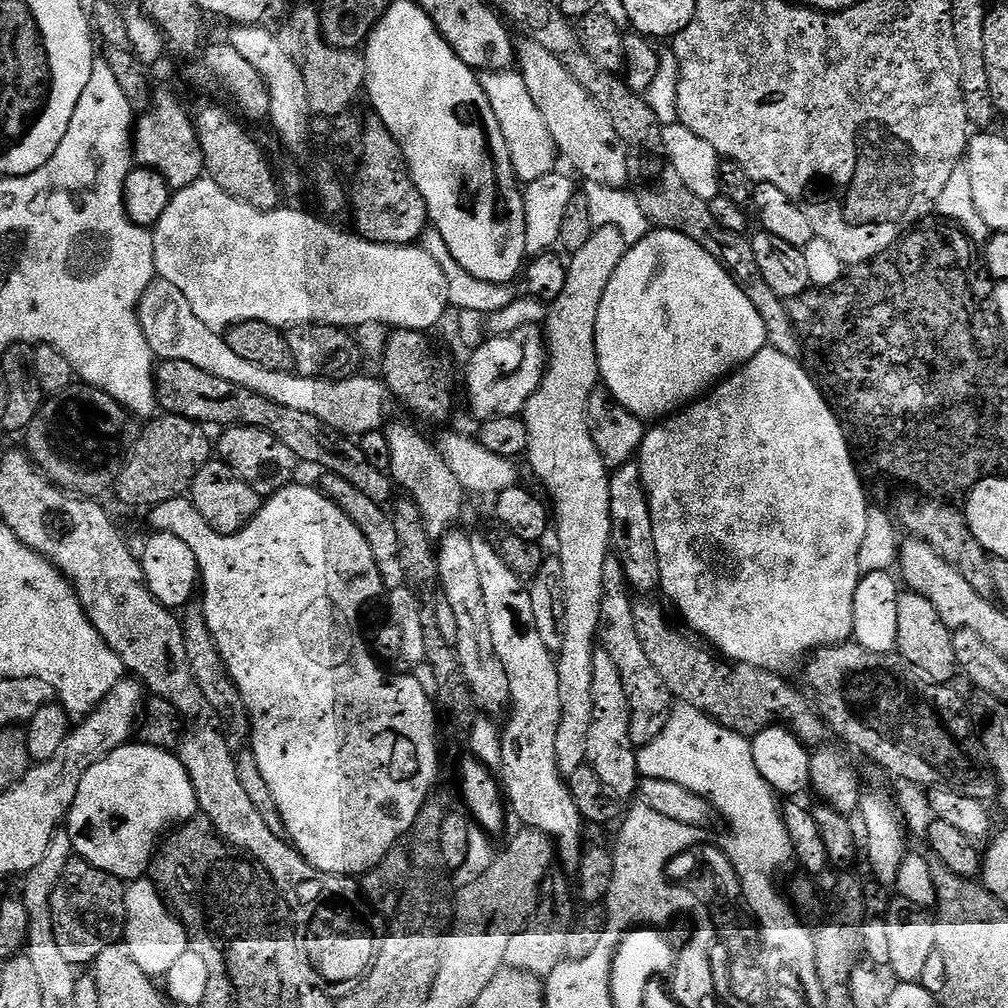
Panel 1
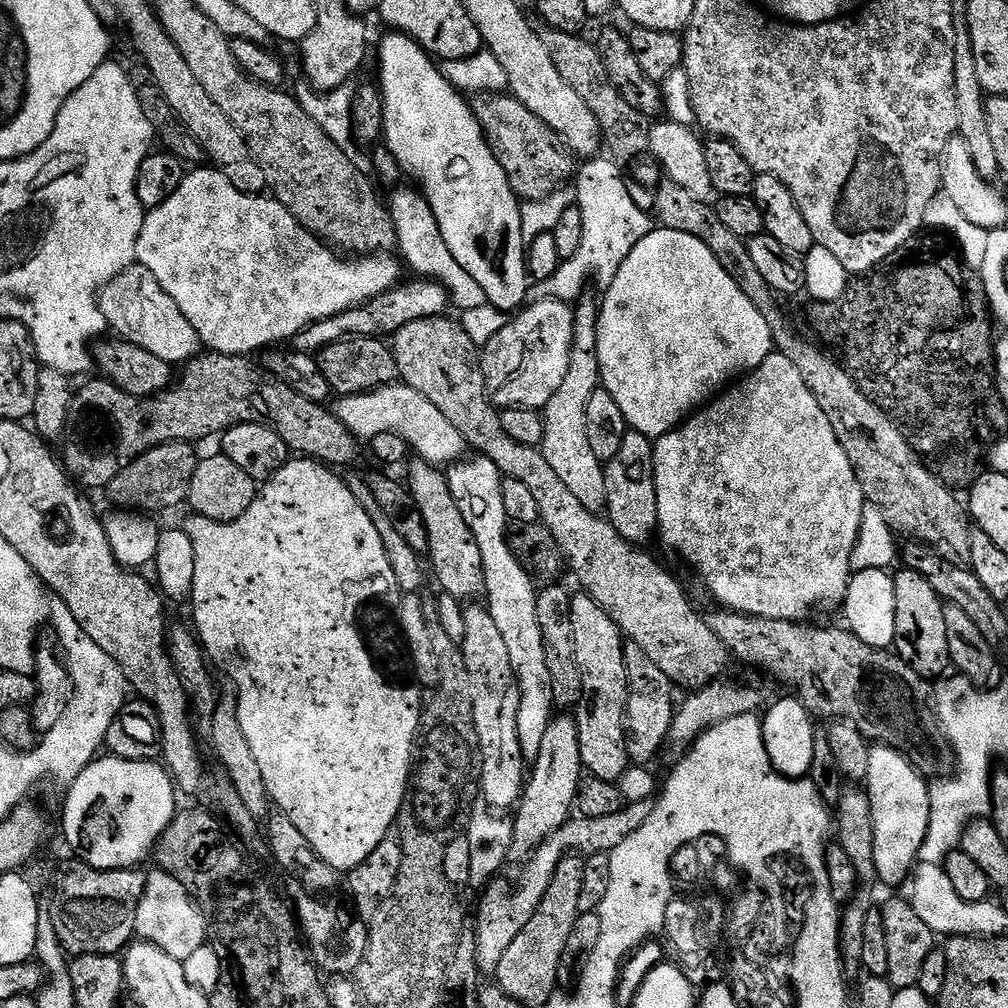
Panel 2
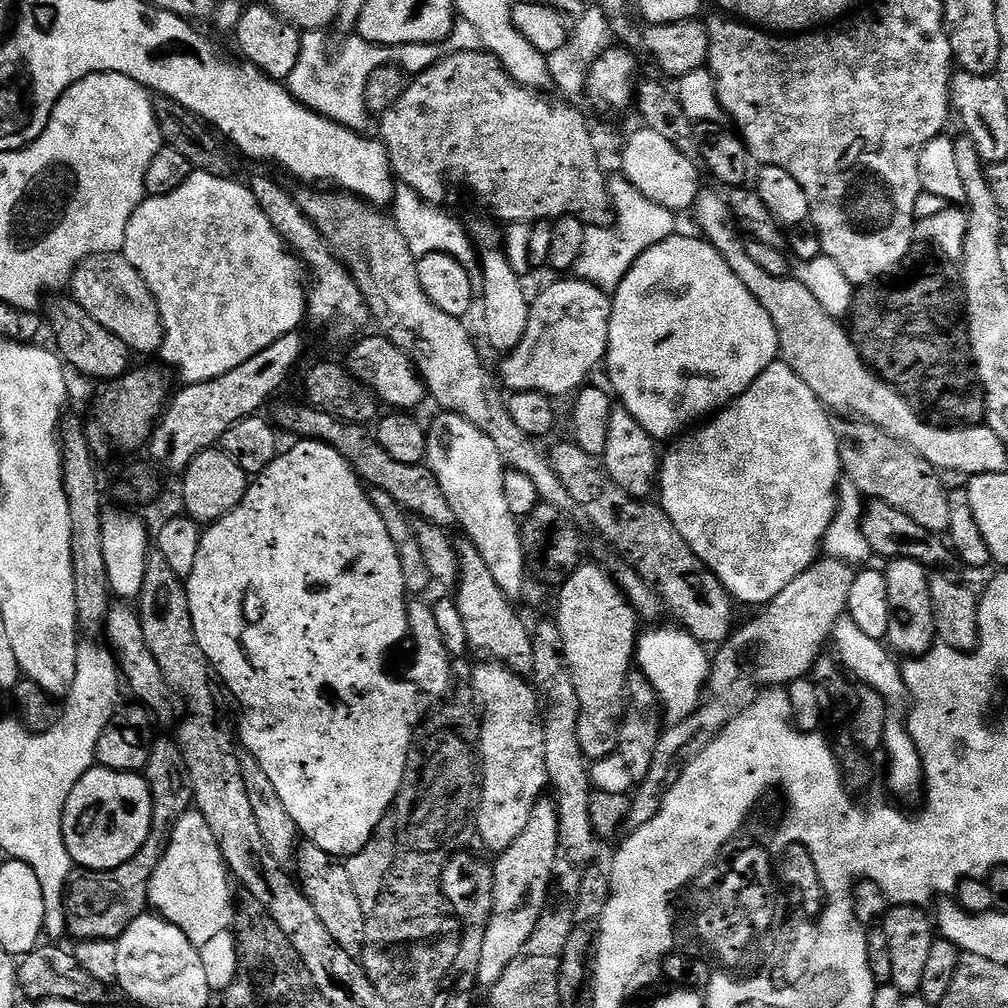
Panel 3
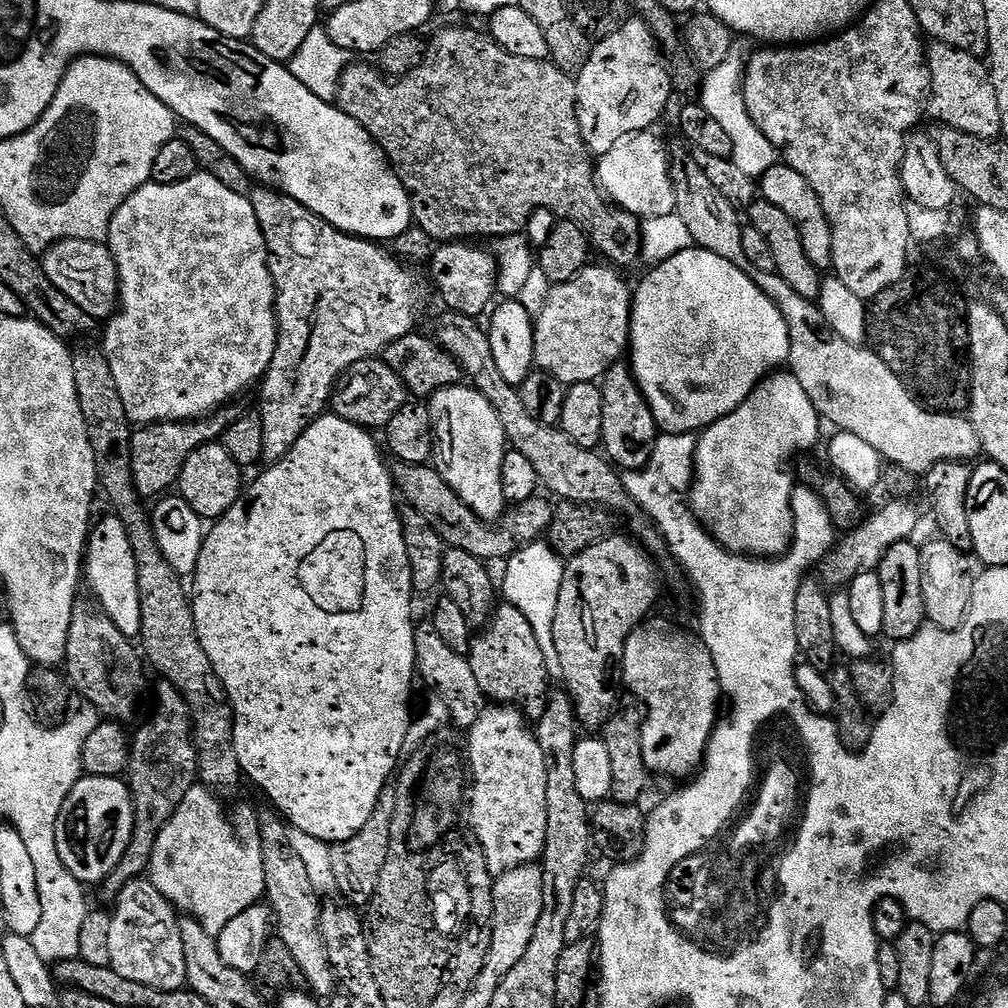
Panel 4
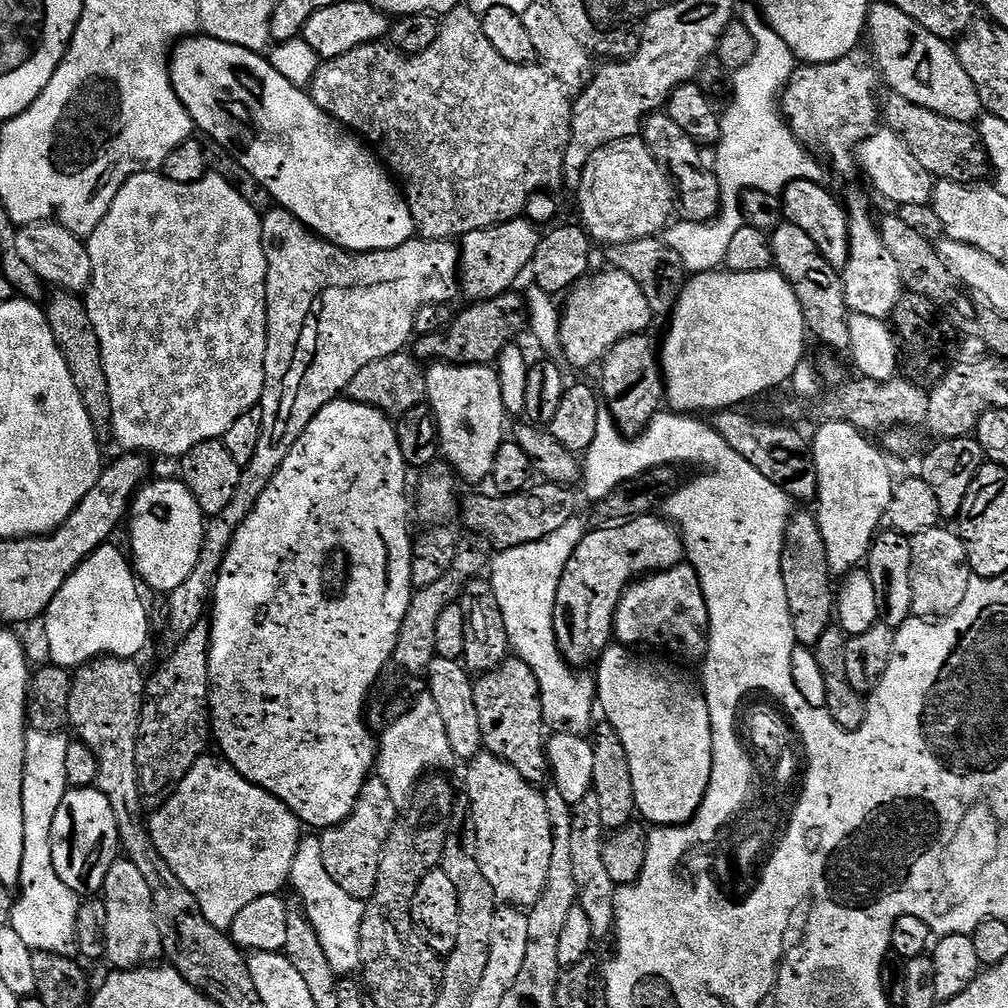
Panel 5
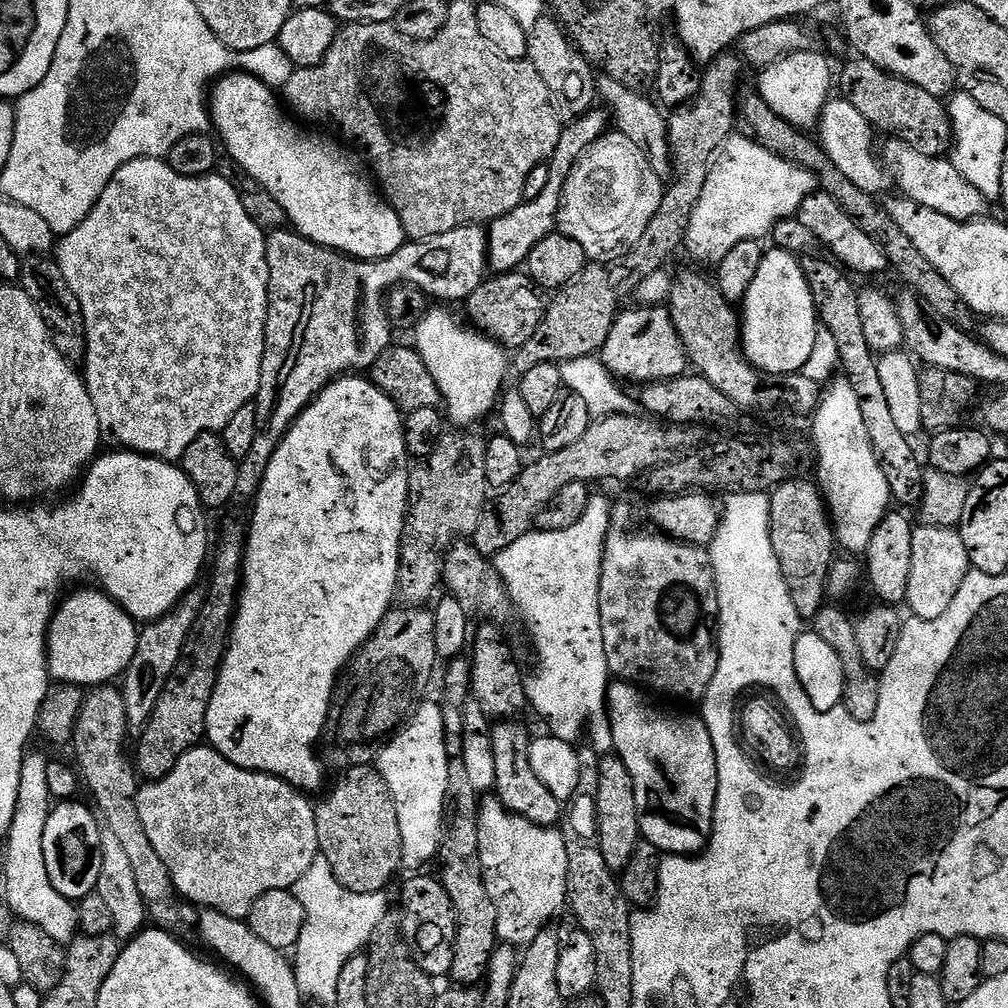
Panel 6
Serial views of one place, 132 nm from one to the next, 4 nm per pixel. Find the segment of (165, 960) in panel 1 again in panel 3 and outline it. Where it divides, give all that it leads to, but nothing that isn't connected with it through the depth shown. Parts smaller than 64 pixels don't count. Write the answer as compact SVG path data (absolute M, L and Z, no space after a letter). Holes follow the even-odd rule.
M190 810L172 828L168 849L162 854L148 887L148 902L157 915L178 926L192 944L199 946L233 927L237 916L232 909L232 884L234 888L228 863L222 858L222 850L218 850L218 842L214 842L214 834L210 834L210 826L206 826L206 818Z

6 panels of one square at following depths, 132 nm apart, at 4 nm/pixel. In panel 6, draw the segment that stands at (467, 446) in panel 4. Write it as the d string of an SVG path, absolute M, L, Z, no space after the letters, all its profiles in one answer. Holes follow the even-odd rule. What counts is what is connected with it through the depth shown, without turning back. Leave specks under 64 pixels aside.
M432 306L427 309L417 319L416 326L414 329L414 335L416 335L416 341L414 341L414 347L417 352L419 352L420 357L422 358L422 362L426 362L426 370L430 370L430 374L434 374L434 382L438 382L438 390L440 391L440 398L443 404L443 407L446 409L446 416L449 421L452 420L457 429L460 430L468 430L471 429L473 426L476 426L476 423L479 422L483 416L488 416L491 414L493 415L494 409L497 407L498 401L501 399L502 396L502 387L500 388L500 383L504 380L504 375L507 377L510 372L510 360L509 357L506 355L505 349L501 348L499 344L496 343L495 340L489 338L489 336L484 335L483 332L478 332L473 330L463 319L455 320L454 317L451 316L450 313L447 312L447 307L444 306Z

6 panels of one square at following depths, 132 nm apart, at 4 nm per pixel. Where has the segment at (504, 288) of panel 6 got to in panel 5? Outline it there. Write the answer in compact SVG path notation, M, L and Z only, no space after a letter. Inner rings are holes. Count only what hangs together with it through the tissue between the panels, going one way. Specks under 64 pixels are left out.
M516 290L503 292L493 300L478 300L464 307L468 308L462 309L461 312L457 311L447 328L415 337L414 348L416 344L416 349L414 349L414 355L417 360L438 364L487 364L492 366L499 361L502 350L513 347L519 341L516 339L522 334L525 335L528 328L527 302L520 292L516 293Z

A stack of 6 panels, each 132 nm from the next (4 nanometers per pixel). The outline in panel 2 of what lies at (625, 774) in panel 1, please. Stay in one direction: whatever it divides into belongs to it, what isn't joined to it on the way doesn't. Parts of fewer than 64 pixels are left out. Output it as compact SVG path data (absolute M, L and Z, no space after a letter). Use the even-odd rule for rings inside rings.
M586 594L572 596L572 625L574 626L574 658L576 672L580 676L583 703L588 703L585 712L577 711L574 719L578 730L580 753L585 773L594 779L616 784L629 768L626 717L628 715L628 679L624 646L626 637L620 628Z

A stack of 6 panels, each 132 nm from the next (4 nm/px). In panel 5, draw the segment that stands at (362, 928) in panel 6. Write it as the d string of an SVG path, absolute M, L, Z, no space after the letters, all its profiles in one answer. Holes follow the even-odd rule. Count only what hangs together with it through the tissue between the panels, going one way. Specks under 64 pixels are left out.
M308 835L301 839L298 854L294 856L290 888L300 895L299 903L314 926L318 940L326 950L326 958L337 977L348 978L355 973L352 971L360 968L360 927L364 921L366 904L365 901L346 894L346 890L342 890L342 886L338 886L338 882L330 878L330 873L326 871L326 862L322 862L319 835Z

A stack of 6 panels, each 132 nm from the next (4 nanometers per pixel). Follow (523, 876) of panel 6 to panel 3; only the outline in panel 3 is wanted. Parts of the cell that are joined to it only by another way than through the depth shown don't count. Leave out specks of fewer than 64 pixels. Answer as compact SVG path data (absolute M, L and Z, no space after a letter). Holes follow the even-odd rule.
M484 662L488 664L480 664L476 668L476 673L472 676L472 684L476 687L476 692L480 695L479 707L482 709L480 716L480 762L482 765L482 787L480 789L480 807L476 809L475 831L478 833L478 840L481 840L488 848L493 848L493 853L499 854L505 852L507 848L518 838L518 834L522 834L522 830L526 830L526 822L530 822L530 814L534 810L534 806L545 795L546 789L549 787L548 770L545 768L546 762L546 742L544 741L544 727L540 724L540 697L537 689L528 685L529 681L525 677L518 675L507 668L506 665L499 662Z

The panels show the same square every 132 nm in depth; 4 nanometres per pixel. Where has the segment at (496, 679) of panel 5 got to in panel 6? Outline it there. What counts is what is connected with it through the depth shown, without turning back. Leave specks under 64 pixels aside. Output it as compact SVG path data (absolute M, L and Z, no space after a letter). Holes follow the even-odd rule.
M515 719L501 720L492 725L492 741L494 742L494 778L495 795L514 814L526 818L543 828L559 825L562 820L562 801L554 798L550 790L534 775L528 757L530 735Z

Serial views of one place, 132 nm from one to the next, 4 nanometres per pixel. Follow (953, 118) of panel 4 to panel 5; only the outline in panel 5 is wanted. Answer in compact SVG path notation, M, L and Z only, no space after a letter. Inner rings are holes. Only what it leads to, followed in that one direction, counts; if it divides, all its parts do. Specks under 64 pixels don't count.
M891 2L873 3L868 10L866 32L869 37L872 35L870 52L874 63L895 95L914 102L914 106L934 110L942 118L954 118L954 122L972 124L980 120L984 112L982 98L949 41L930 34Z

